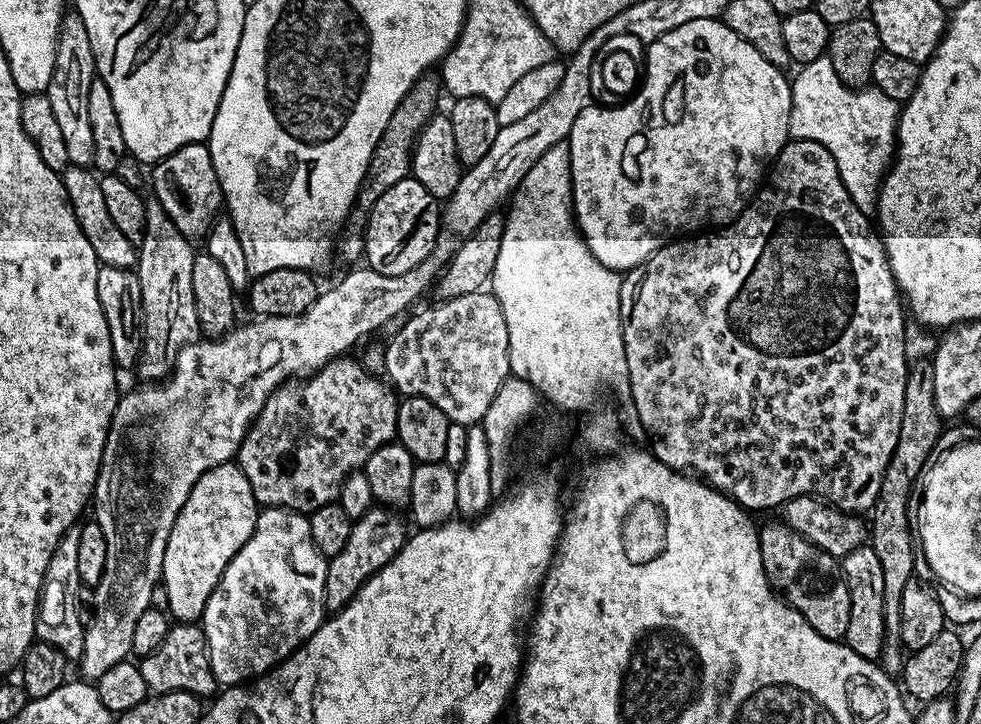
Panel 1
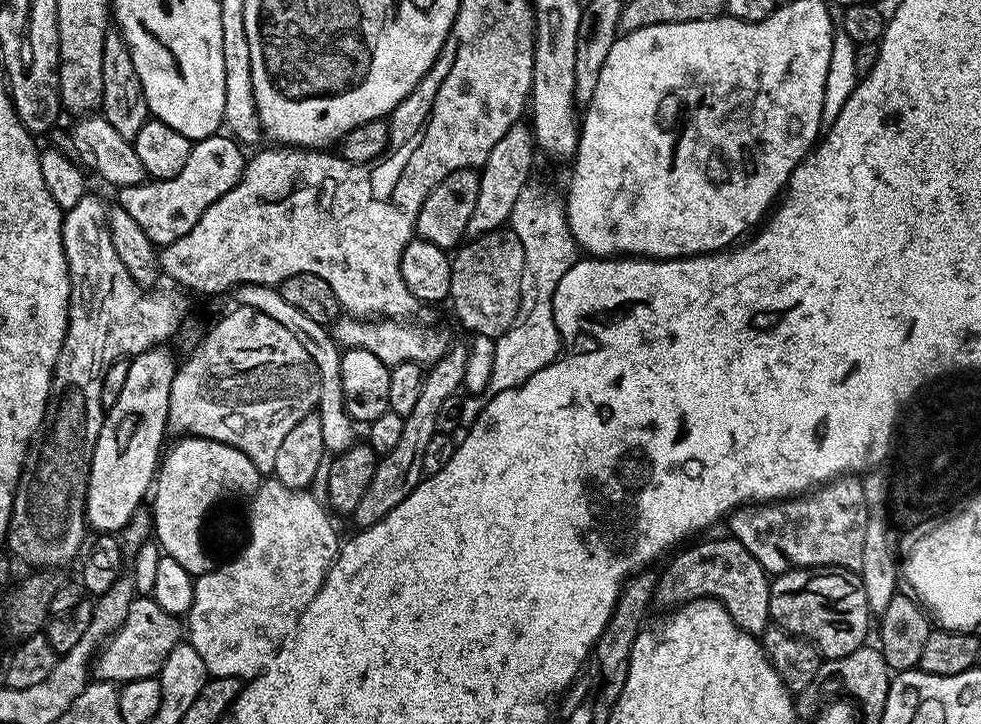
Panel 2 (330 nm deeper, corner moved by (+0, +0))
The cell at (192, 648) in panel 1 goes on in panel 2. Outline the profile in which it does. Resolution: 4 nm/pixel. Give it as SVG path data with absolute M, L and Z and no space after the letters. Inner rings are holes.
M137 598L126 614L126 622L122 622L120 629L107 637L106 643L95 653L95 679L119 686L128 680L156 676L181 640L182 620L179 615L167 613L153 598Z

